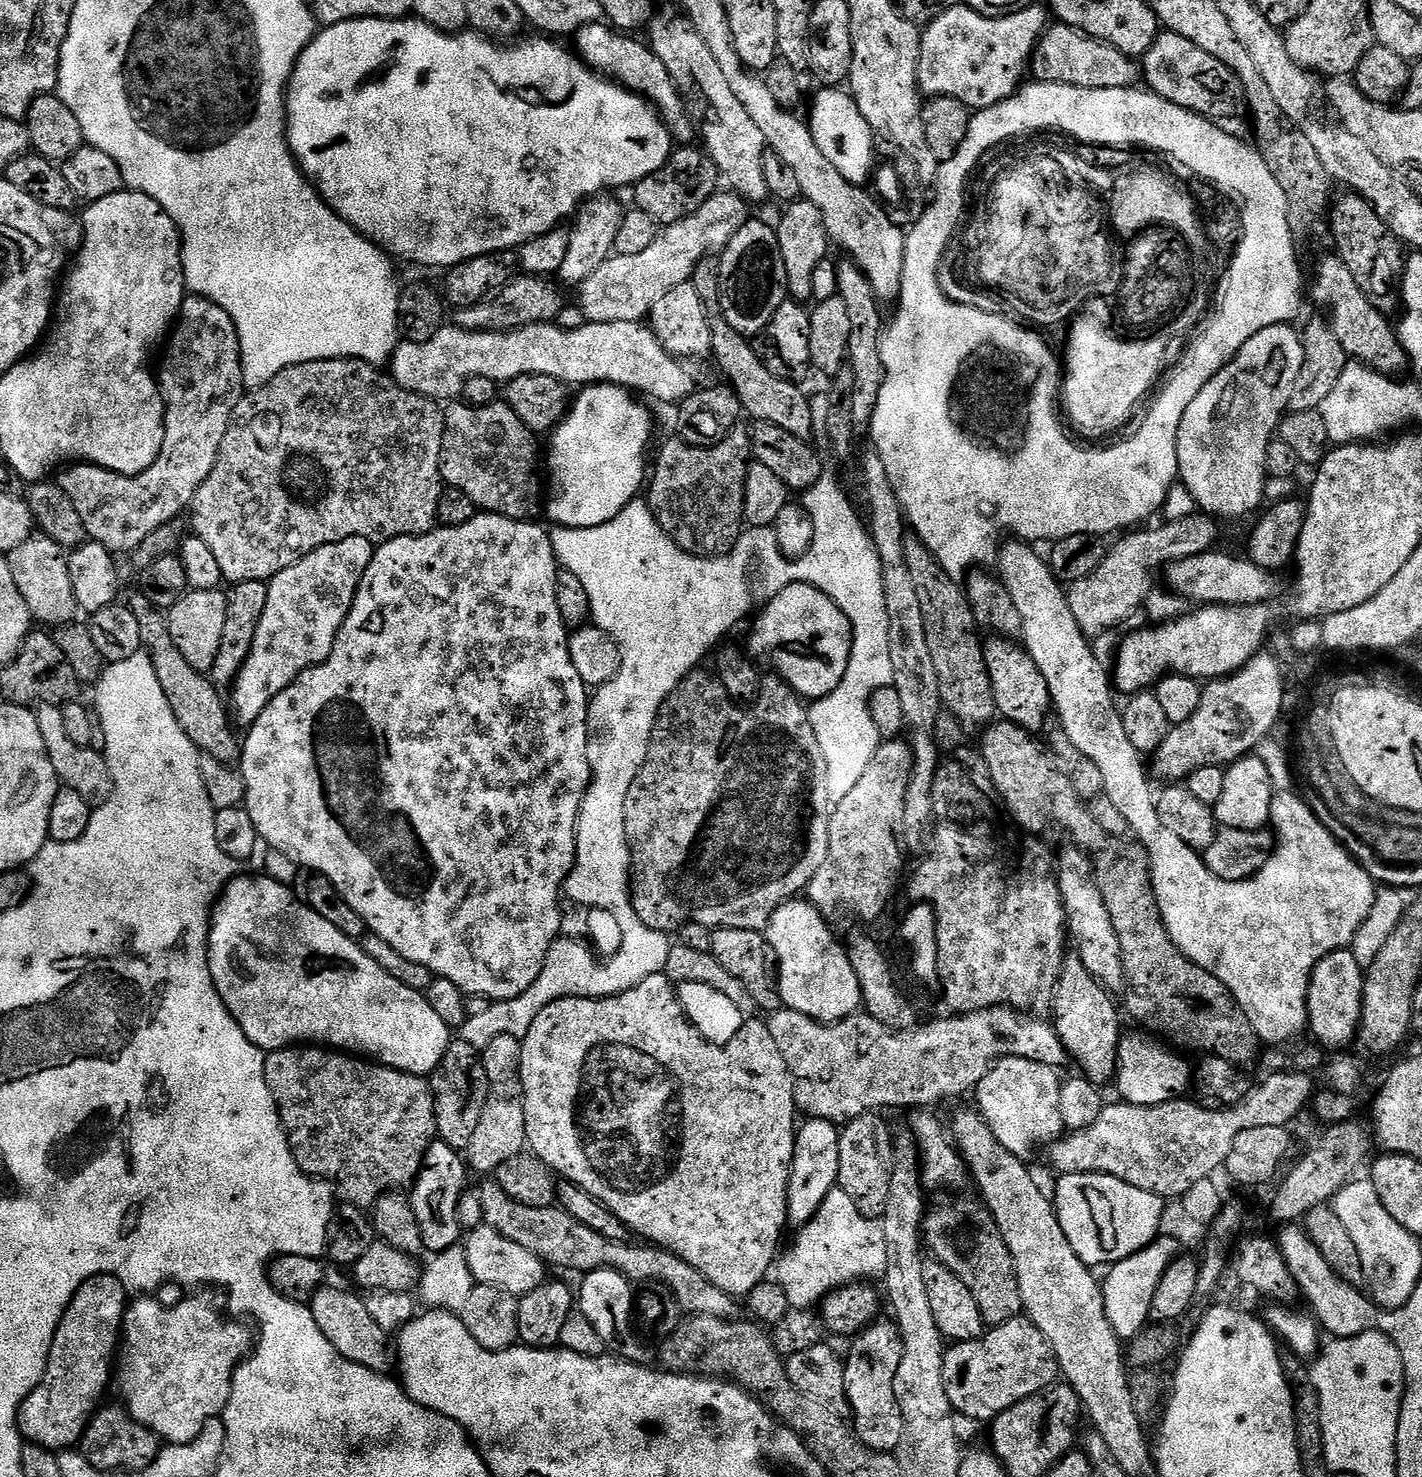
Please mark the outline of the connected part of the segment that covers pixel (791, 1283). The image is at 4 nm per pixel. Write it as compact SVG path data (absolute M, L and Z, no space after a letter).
M838 1186L832 1188L811 1221L801 1225L797 1232L794 1244L779 1257L774 1268L775 1279L786 1291L788 1305L793 1309L811 1309L812 1304L817 1305L837 1288L884 1273L886 1238L879 1221L862 1215Z

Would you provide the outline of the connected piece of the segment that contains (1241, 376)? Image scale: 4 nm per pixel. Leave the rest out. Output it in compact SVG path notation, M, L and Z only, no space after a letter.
M1291 323L1275 324L1258 330L1235 358L1202 386L1202 394L1182 414L1182 426L1178 426L1179 483L1193 495L1199 511L1221 522L1255 517L1261 511L1260 503L1265 503L1267 446L1288 412L1294 381L1304 361L1301 333L1292 327Z

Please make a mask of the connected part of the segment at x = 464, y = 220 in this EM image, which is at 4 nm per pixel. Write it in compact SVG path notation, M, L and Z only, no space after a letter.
M361 18L361 19L358 19L358 20L347 20L347 21L346 21L346 22L342 22L342 23L341 23L341 24L330 24L330 25L327 25L327 27L325 27L325 28L324 28L324 29L323 29L323 30L320 30L320 31L317 31L317 33L316 33L316 35L315 35L315 36L313 36L313 38L312 38L312 40L311 40L311 42L309 42L309 44L308 44L308 45L307 45L307 46L306 46L306 50L302 50L302 54L301 54L301 55L300 55L300 57L299 57L299 58L298 58L298 62L297 62L297 63L296 63L296 65L295 65L295 66L294 66L294 70L293 70L293 71L292 71L292 76L291 76L291 78L290 78L290 79L289 79L289 80L288 80L288 90L287 90L287 93L286 93L286 131L287 131L287 133L288 133L288 144L289 144L289 145L290 145L290 146L291 146L291 148L292 148L292 154L293 154L293 156L295 156L295 158L296 158L296 162L297 162L297 164L299 164L299 165L300 165L300 171L301 171L301 172L303 172L303 173L304 173L304 175L305 175L305 177L307 177L307 179L308 179L308 180L309 180L309 181L311 181L311 183L312 183L312 184L313 184L313 185L314 185L314 187L315 187L315 189L316 189L316 191L317 191L317 192L319 192L319 193L320 193L320 196L321 196L321 198L323 198L323 199L324 199L324 201L326 201L326 203L328 203L328 204L329 204L329 206L331 206L331 208L332 208L332 209L334 209L334 210L335 210L335 211L336 211L336 214L337 214L337 216L341 216L341 218L342 218L342 219L343 219L343 220L344 220L344 221L345 221L345 222L347 222L347 223L348 223L348 224L349 224L349 226L351 226L351 227L352 227L352 228L354 228L354 229L356 229L356 231L357 231L357 232L361 232L361 233L362 233L362 235L363 235L363 236L365 236L365 238L367 238L367 239L368 239L368 240L371 240L371 241L372 241L372 243L373 243L373 244L375 244L375 245L376 245L376 247L377 247L377 248L382 248L382 249L384 249L384 251L385 251L385 252L387 252L387 253L388 253L388 255L389 255L389 257L392 257L392 258L395 258L395 259L396 259L396 260L397 260L397 261L399 261L399 260L398 260L398 259L400 259L400 260L405 260L405 262L406 262L406 263L408 263L408 264L421 264L421 266L422 266L422 267L424 267L424 268L441 268L441 270L447 270L447 269L450 269L450 268L452 268L452 267L453 267L453 266L454 266L454 265L455 265L455 264L461 264L461 263L462 263L462 262L466 262L466 261L467 261L467 260L469 260L469 259L470 259L470 258L478 258L478 257L479 257L479 256L481 256L481 255L482 255L482 254L494 254L494 253L495 253L495 252L510 252L510 251L513 251L513 250L516 250L516 249L519 249L519 247L520 247L520 245L522 245L522 244L525 244L525 243L526 243L526 242L530 242L530 241L531 241L531 240L533 240L533 238L535 238L535 236L541 236L541 235L542 235L542 234L546 234L546 233L547 233L547 232L552 232L552 231L554 231L554 229L556 229L556 228L558 228L558 227L561 227L561 225L563 225L563 224L564 224L564 223L565 223L565 222L564 222L564 221L563 221L563 220L564 220L564 219L566 219L566 220L565 220L565 221L567 221L567 220L568 220L568 219L569 219L569 218L572 218L572 217L575 217L575 215L576 215L576 213L577 213L577 211L578 211L578 209L579 209L579 207L580 207L580 205L581 205L581 204L583 204L583 203L584 203L584 201L585 201L585 200L590 200L590 199L592 199L592 197L593 197L593 196L598 196L598 195L601 195L601 193L603 193L603 192L604 192L604 191L605 191L605 190L612 190L612 189L608 189L608 188L624 188L624 187L626 187L626 186L627 186L627 184L628 184L628 187L629 187L629 186L635 186L635 185L636 185L636 183L638 183L638 181L639 181L639 180L641 180L641 179L642 179L642 178L646 178L646 177L647 177L647 176L648 176L648 174L649 174L649 172L653 172L653 171L654 171L654 170L658 170L658 169L659 169L659 168L661 168L661 166L663 166L663 165L664 165L664 163L665 163L665 161L667 161L667 160L668 160L668 158L669 158L669 156L671 156L671 155L672 155L672 153L673 153L673 151L674 151L674 137L673 137L673 135L672 135L672 133L671 133L671 131L669 131L669 130L670 130L670 129L669 129L669 127L668 127L668 125L667 125L667 124L665 124L665 123L664 123L664 121L663 121L663 120L661 120L661 119L660 119L660 113L659 113L659 112L657 112L657 111L656 111L656 109L655 109L655 108L653 108L653 107L652 107L652 105L651 105L651 104L649 104L649 103L648 103L648 101L647 101L647 100L645 100L645 99L644 99L644 97L643 97L643 96L641 96L641 95L639 95L639 94L637 94L637 93L635 93L635 92L633 92L633 91L631 91L631 90L629 90L629 89L627 89L627 88L625 88L625 87L623 87L623 86L621 86L621 85L620 85L620 84L619 84L619 83L616 83L616 82L613 82L613 81L612 81L612 80L611 80L611 79L608 79L608 78L605 78L605 77L603 77L603 76L601 76L601 75L600 75L600 73L599 73L599 72L593 72L593 71L592 71L592 69L591 69L591 68L589 68L589 67L588 67L588 65L587 65L587 64L585 64L585 63L584 63L584 61L583 61L583 60L581 60L581 59L580 59L580 57L579 57L579 56L577 56L577 55L575 55L575 54L573 54L573 53L572 53L572 52L571 52L571 51L569 51L569 49L568 49L568 52L569 52L569 53L568 53L568 52L567 52L567 50L566 50L566 49L564 49L564 48L563 48L563 46L562 46L562 45L560 45L560 44L563 44L563 43L560 43L560 42L557 42L557 41L556 41L556 40L555 40L555 39L552 39L552 38L536 38L536 39L540 39L540 40L524 40L524 39L521 39L521 40L520 40L520 41L519 41L519 42L512 42L512 43L509 43L509 44L508 44L508 45L507 45L507 46L505 46L505 45L504 45L504 44L503 44L503 43L500 43L500 42L497 42L497 41L495 41L495 40L493 40L493 39L491 39L491 38L489 38L489 37L487 37L487 36L485 36L485 35L483 35L483 34L481 34L481 33L480 33L480 32L479 32L479 31L476 31L476 30L461 30L461 31L459 31L459 32L457 32L457 33L455 33L455 34L449 34L449 33L447 33L447 32L443 32L443 31L442 31L442 30L438 30L438 29L437 29L437 28L436 28L436 27L435 27L435 26L433 26L433 25L432 25L432 24L427 24L427 22L426 22L426 21L424 21L424 20L421 20L421 19L419 19L419 18L401 18L401 19L398 19L398 20L374 20L374 19L371 19L371 18Z

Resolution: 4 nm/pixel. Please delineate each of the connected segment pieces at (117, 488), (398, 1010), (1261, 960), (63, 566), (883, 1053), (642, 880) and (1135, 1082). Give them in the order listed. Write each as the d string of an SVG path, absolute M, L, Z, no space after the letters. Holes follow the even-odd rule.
M185 295L171 336L172 356L165 358L160 372L158 368L158 383L166 401L166 427L162 438L162 450L154 466L137 476L123 476L97 464L76 462L59 473L60 488L66 490L70 502L74 502L74 507L78 509L78 515L88 531L87 539L106 546L113 554L130 554L149 534L154 534L158 526L173 523L183 512L185 515L191 509L194 494L198 494L202 482L210 478L210 470L214 470L218 462L222 438L226 438L226 430L230 426L234 410L240 397L246 392L238 330L230 314L226 314L222 306L201 296Z
M265 874L259 876L237 875L235 880L228 883L227 888L220 894L216 901L216 907L212 909L212 919L208 930L208 961L210 962L210 974L214 978L214 986L222 998L224 1005L230 1010L230 1014L242 1026L242 1034L254 1042L254 1046L264 1049L265 1053L277 1052L279 1048L291 1048L293 1046L323 1046L329 1050L339 1050L345 1054L359 1054L364 1058L375 1058L379 1063L388 1068L397 1068L400 1072L409 1072L415 1076L431 1077L432 1072L440 1065L444 1052L450 1043L450 1029L434 1009L430 1007L427 995L422 992L410 990L410 986L402 986L398 978L386 974L374 958L364 953L363 947L357 941L351 940L338 926L330 926L326 918L314 914L302 901L296 897L287 884L280 884Z
M1012 538L1001 547L998 553L998 565L1000 564L1000 572L998 571L999 579L1004 581L1010 598L1014 598L1014 607L1022 618L1022 647L1025 652L1030 654L1030 658L1034 658L1038 670L1042 670L1042 678L1046 678L1046 686L1052 695L1051 707L1054 709L1055 719L1056 716L1060 719L1060 728L1064 731L1065 738L1080 751L1077 753L1083 759L1093 760L1096 763L1098 770L1102 773L1104 795L1110 798L1110 802L1114 802L1115 808L1122 813L1122 818L1126 818L1131 835L1133 837L1137 836L1135 839L1138 841L1139 847L1147 852L1148 867L1152 869L1152 889L1156 895L1156 905L1160 911L1162 922L1174 942L1174 946L1185 958L1193 960L1195 964L1200 968L1205 968L1207 972L1212 972L1232 991L1232 996L1238 1002L1240 1009L1246 1014L1252 1029L1256 1031L1257 1038L1265 1045L1284 1046L1287 1040L1292 1040L1295 1036L1302 1034L1305 1035L1308 1027L1308 987L1310 986L1312 972L1322 958L1326 958L1332 952L1347 949L1351 945L1352 939L1356 937L1358 930L1362 926L1362 922L1366 922L1366 918L1374 906L1378 884L1372 881L1371 874L1332 837L1331 830L1295 796L1296 792L1292 790L1281 792L1272 797L1270 828L1274 833L1274 847L1268 861L1262 866L1262 870L1258 870L1248 880L1223 880L1213 876L1209 868L1203 867L1201 853L1195 848L1186 846L1186 842L1182 842L1182 838L1178 838L1178 834L1170 834L1170 830L1166 830L1166 826L1162 826L1162 818L1158 818L1158 810L1156 809L1157 793L1155 791L1152 792L1151 786L1148 785L1150 772L1146 767L1145 757L1138 750L1134 750L1134 745L1130 743L1130 738L1126 738L1126 730L1122 726L1122 712L1118 704L1116 708L1115 698L1117 699L1117 697L1114 695L1114 684L1110 679L1109 669L1105 665L1100 664L1098 658L1092 653L1089 637L1085 636L1084 631L1078 626L1078 622L1068 605L1067 591L1065 591L1060 581L1057 580L1052 572L1049 561L1045 557L1043 560L1032 548L1035 547L1031 543Z
M33 534L13 552L7 553L10 574L14 574L14 586L18 586L18 594L26 598L26 606L30 610L33 621L51 626L61 626L73 623L77 619L78 609L74 598L74 586L70 586L70 570L68 569L68 558L65 549L58 546L49 536Z
M999 1004L963 1014L944 1014L941 1020L932 1020L929 1024L920 1022L915 1028L897 1030L886 1027L867 1014L848 1016L836 1024L820 1024L806 1014L798 1014L798 1010L781 1006L767 1017L766 1023L770 1038L774 1038L792 1075L797 1109L813 1120L828 1120L831 1124L843 1126L867 1112L884 1110L880 1108L928 1110L936 1106L932 1104L964 1096L967 1092L969 1095L982 1078L986 1078L992 1065L1005 1056L1026 1058L1057 1070L1063 1069L1063 1064L1070 1060L1067 1050L1062 1046L1055 1027L1036 1016L1039 1015Z
M694 670L664 699L658 718L652 727L652 737L648 743L646 762L634 778L626 794L624 825L628 849L632 855L630 891L632 909L650 926L665 934L675 933L686 924L697 924L711 930L733 928L764 932L770 918L778 906L787 900L799 897L807 889L808 883L818 874L818 870L828 857L828 817L830 801L826 782L826 762L814 734L814 726L808 721L808 708L805 701L793 692L792 688L775 674L763 677L760 694L747 706L737 704L726 694L722 682L711 671Z
M1125 1031L1121 1035L1120 1045L1118 1046L1114 1085L1116 1084L1117 1090L1120 1091L1119 1099L1125 1104L1149 1108L1183 1097L1187 1093L1184 1091L1187 1088L1189 1091L1194 1080L1193 1065L1191 1063L1188 1065L1180 1057L1183 1055L1179 1051L1165 1046L1159 1039L1153 1038L1143 1031L1135 1031ZM1163 1046L1169 1049L1163 1048Z

